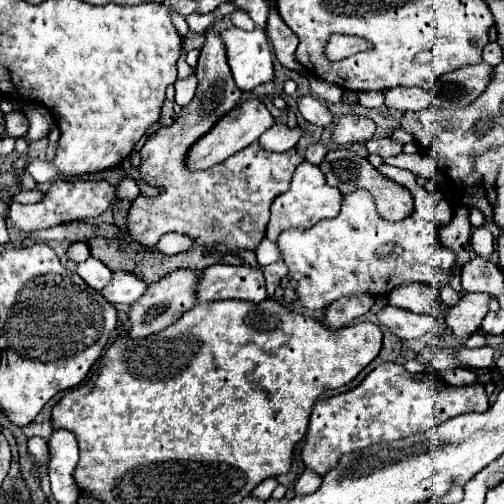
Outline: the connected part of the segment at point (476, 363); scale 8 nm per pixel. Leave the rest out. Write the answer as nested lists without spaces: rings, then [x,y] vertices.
[[[488,346],[476,348],[476,350],[460,348],[460,352],[456,352],[456,358],[458,358],[464,366],[470,366],[470,368],[478,370],[478,368],[490,368],[490,366],[492,366],[492,362],[494,362],[494,352],[492,352],[492,348],[488,348]]]

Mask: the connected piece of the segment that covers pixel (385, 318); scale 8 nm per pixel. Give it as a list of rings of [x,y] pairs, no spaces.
[[[392,304],[382,306],[380,312],[376,314],[376,318],[378,318],[378,322],[382,326],[386,326],[400,340],[420,338],[420,336],[424,336],[436,324],[432,320],[432,316],[414,314],[410,310],[402,310],[402,308],[396,308]]]

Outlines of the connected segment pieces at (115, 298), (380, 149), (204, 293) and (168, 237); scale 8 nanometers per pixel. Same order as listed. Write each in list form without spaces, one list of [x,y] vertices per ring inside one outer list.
[[[116,272],[112,276],[112,282],[102,290],[102,296],[114,306],[132,304],[140,298],[140,294],[144,294],[146,288],[148,286],[138,276],[132,276],[128,272]]]
[[[380,138],[380,140],[368,140],[366,142],[366,148],[370,154],[378,154],[382,158],[388,158],[388,156],[396,156],[402,152],[402,144],[392,140],[392,138]]]
[[[214,264],[202,270],[196,300],[218,302],[218,300],[248,300],[262,302],[266,298],[264,274],[252,266],[230,266]]]
[[[174,232],[165,234],[157,244],[157,250],[165,255],[175,255],[190,249],[193,245],[192,239]]]

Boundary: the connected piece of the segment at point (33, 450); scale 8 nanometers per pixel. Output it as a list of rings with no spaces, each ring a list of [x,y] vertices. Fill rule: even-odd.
[[[30,438],[28,440],[28,452],[32,454],[32,458],[36,462],[48,460],[48,444],[46,444],[46,440],[42,440],[42,438]]]

